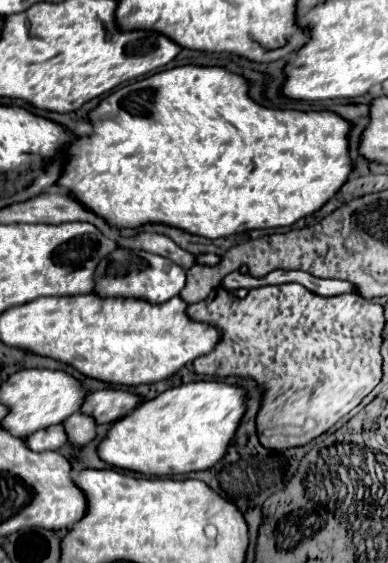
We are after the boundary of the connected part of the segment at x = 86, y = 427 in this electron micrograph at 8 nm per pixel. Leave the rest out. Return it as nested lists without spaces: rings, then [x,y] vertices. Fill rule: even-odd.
[[[74,413],[70,417],[66,417],[62,421],[66,437],[68,437],[68,445],[72,447],[82,447],[88,441],[94,439],[96,435],[96,425],[92,425],[92,421],[88,421],[88,417],[84,417],[84,413]]]

